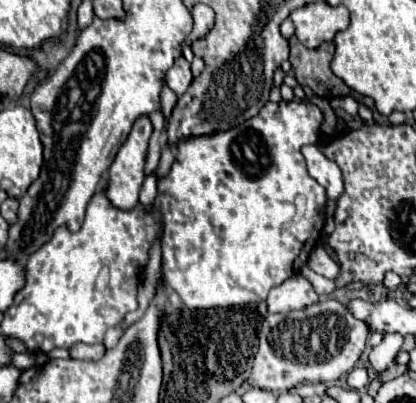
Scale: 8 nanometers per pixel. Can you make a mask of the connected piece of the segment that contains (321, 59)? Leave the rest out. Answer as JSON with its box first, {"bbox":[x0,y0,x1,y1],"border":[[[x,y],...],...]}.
{"bbox":[290,37,364,103],"border":[[[290,37],[290,63],[296,81],[300,85],[310,87],[318,97],[324,99],[352,95],[362,103],[364,97],[352,91],[342,79],[338,79],[332,73],[330,69],[332,57],[334,57],[334,43],[322,43],[316,49],[306,49],[296,37]]]}

